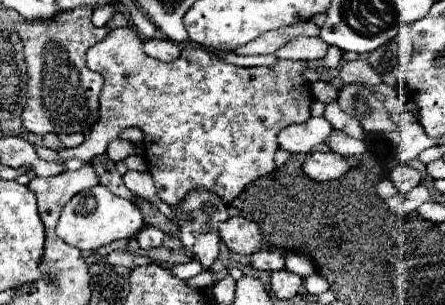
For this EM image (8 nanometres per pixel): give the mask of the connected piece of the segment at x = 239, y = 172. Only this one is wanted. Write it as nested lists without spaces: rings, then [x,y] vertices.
[[[114,29],[104,41],[96,43],[86,53],[86,65],[104,77],[100,93],[102,117],[92,127],[88,139],[74,149],[58,151],[60,161],[80,159],[88,163],[92,155],[106,151],[108,141],[118,137],[126,127],[138,127],[144,133],[144,159],[154,177],[156,195],[166,205],[178,205],[190,191],[208,189],[224,203],[232,203],[252,181],[276,169],[276,135],[290,123],[304,123],[310,119],[310,105],[314,101],[312,87],[304,79],[306,61],[282,61],[274,67],[236,67],[212,55],[200,45],[184,47],[176,61],[164,63],[144,55],[142,39],[134,29]]]

